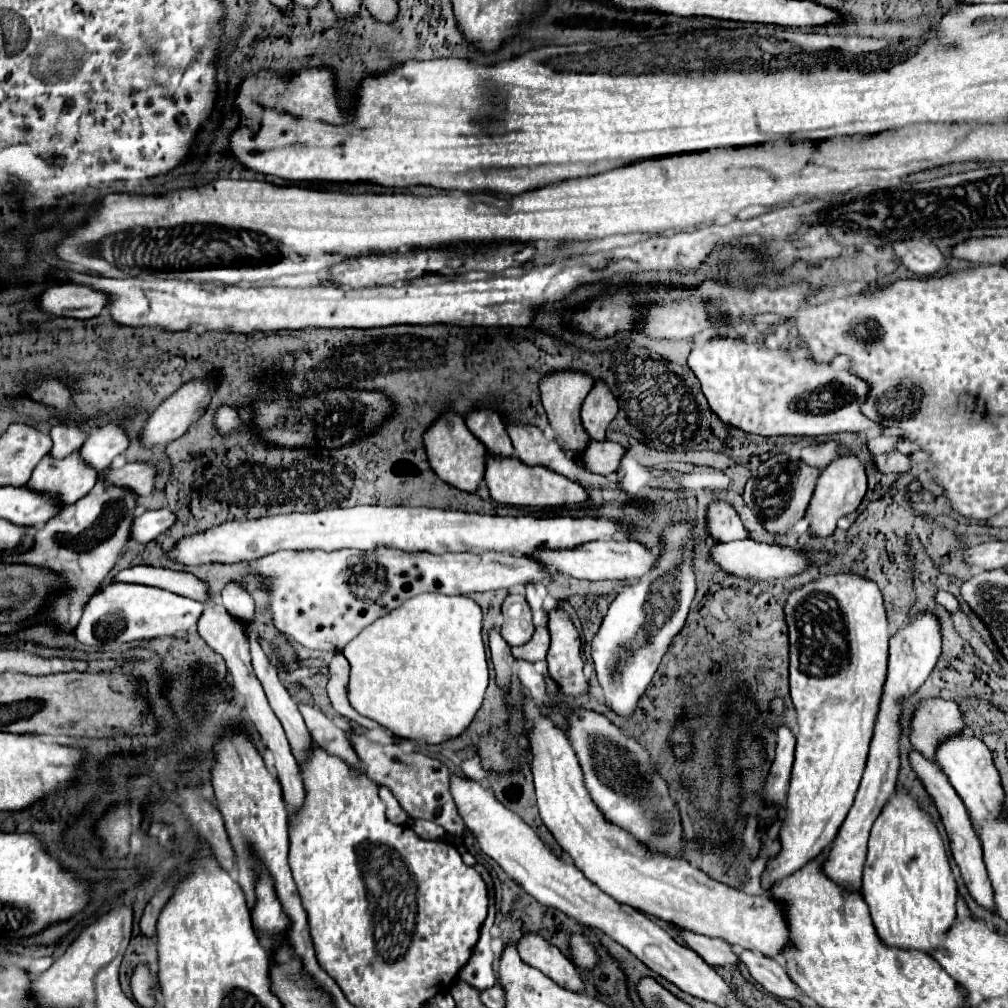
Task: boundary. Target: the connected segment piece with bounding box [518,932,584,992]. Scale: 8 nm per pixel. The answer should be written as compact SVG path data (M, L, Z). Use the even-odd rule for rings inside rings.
M536 932L522 934L522 938L518 940L518 952L526 964L538 968L556 984L568 990L576 990L576 992L584 990L574 964L556 946L546 942L540 934Z

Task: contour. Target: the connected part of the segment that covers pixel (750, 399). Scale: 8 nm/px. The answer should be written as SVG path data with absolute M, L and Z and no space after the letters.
M712 338L708 340L704 346L694 348L688 356L688 368L692 368L692 372L696 374L696 378L700 380L700 388L702 394L706 396L712 412L728 426L740 428L744 432L750 434L760 434L760 436L782 436L782 434L794 434L794 436L820 436L820 434L836 434L836 432L860 432L866 428L880 428L876 422L868 420L862 412L860 412L860 404L866 400L868 394L868 384L862 382L860 378L856 378L852 372L848 370L832 370L830 366L818 366L814 364L814 360L792 360L792 352L790 350L768 350L762 344L746 344L742 338Z

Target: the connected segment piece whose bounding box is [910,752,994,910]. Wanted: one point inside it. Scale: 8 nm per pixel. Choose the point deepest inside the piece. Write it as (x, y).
(966, 848)

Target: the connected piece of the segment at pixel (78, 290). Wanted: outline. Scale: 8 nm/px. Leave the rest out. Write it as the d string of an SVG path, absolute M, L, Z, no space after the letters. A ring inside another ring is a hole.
M56 284L42 292L38 306L52 316L88 320L98 316L108 304L108 296L80 284Z

